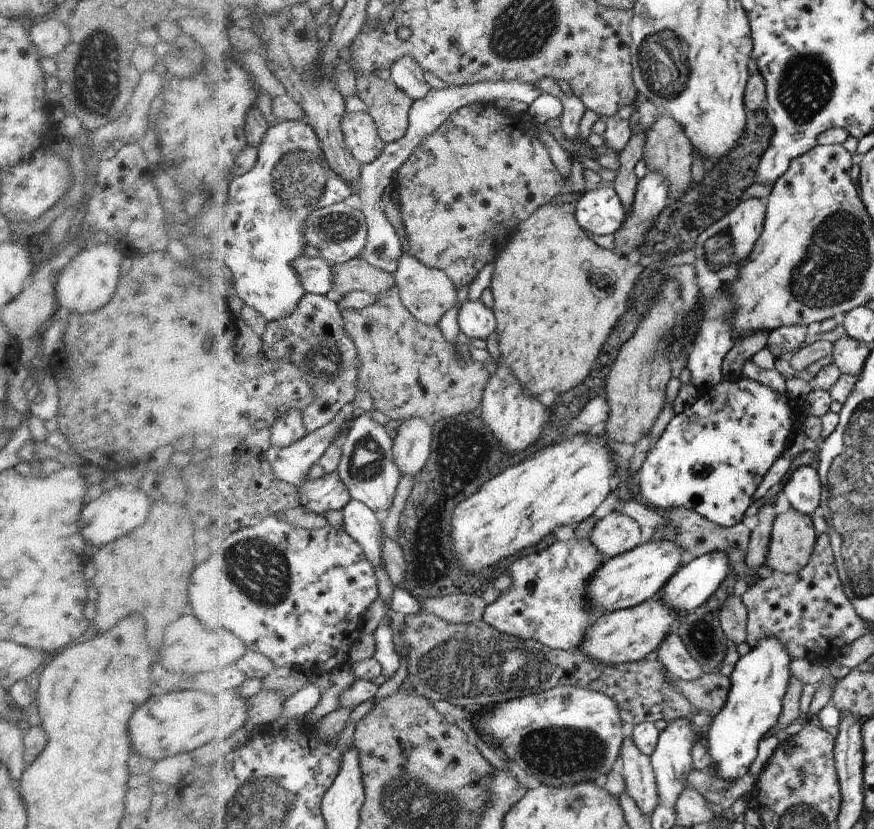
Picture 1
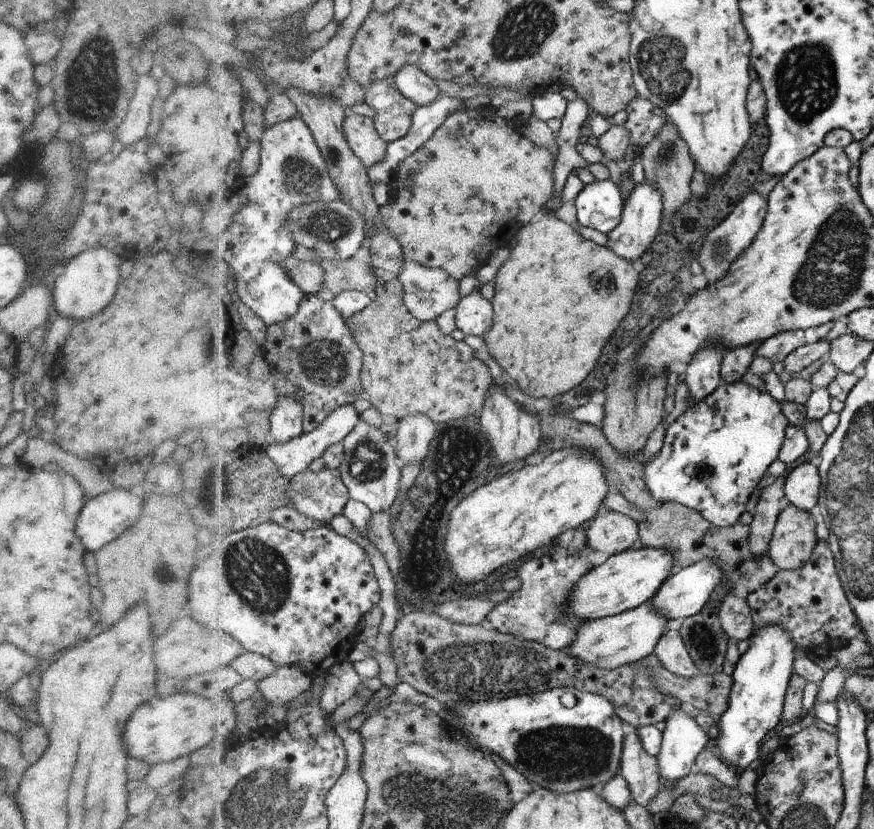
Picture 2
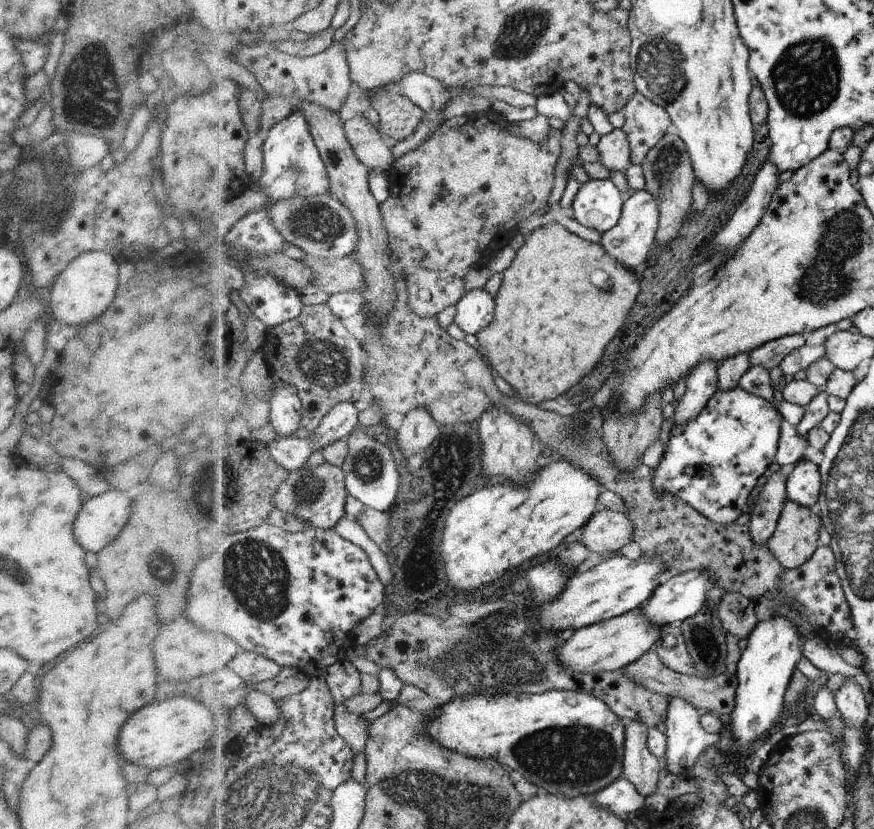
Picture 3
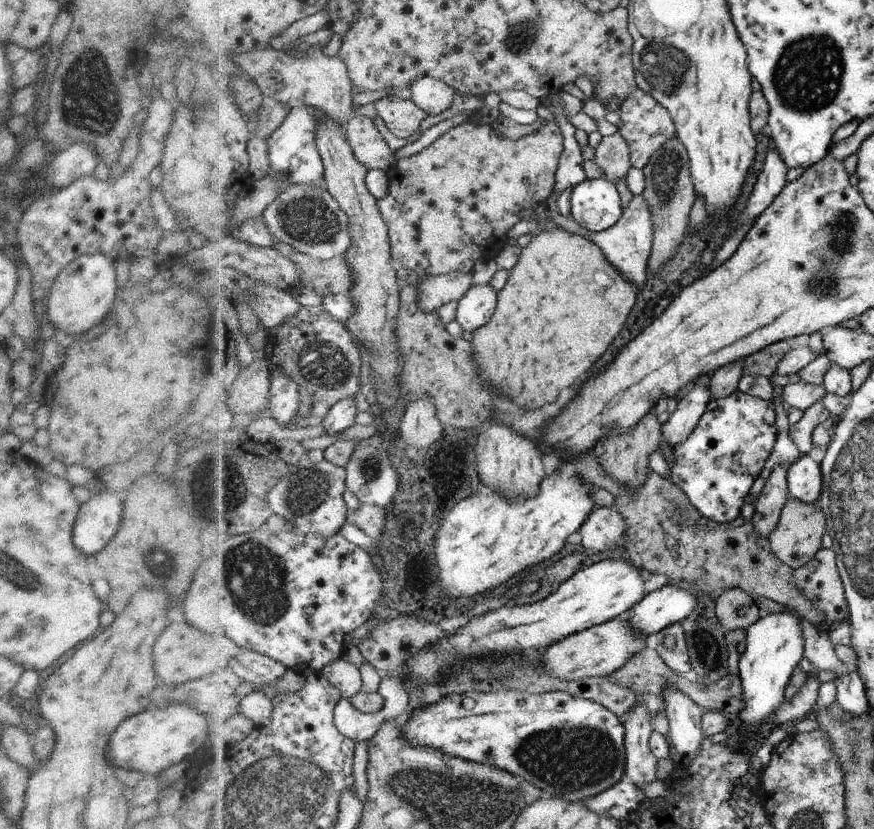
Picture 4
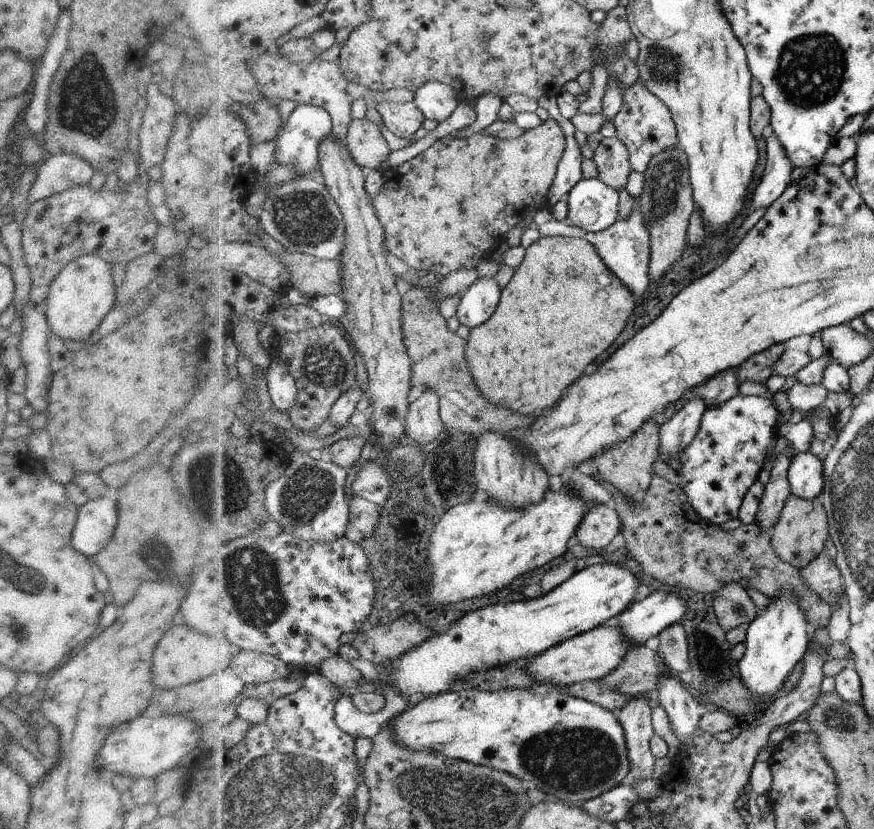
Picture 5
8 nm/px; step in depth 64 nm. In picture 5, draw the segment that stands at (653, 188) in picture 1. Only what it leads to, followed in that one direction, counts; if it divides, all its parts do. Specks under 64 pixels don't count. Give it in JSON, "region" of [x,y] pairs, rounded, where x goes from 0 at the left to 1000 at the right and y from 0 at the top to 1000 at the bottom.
{"region":[[[730,241],[721,261],[719,263],[707,264],[697,276],[692,279],[682,280],[682,282],[670,282],[666,280],[666,288],[675,290],[675,294],[683,300],[684,309],[692,315],[693,321],[698,323],[698,328],[703,328],[707,338],[721,347],[721,352],[725,357],[735,357],[741,344],[744,343],[743,335],[743,314],[746,310],[746,297],[744,296],[744,280],[743,273],[739,271],[739,261],[732,253]]]}

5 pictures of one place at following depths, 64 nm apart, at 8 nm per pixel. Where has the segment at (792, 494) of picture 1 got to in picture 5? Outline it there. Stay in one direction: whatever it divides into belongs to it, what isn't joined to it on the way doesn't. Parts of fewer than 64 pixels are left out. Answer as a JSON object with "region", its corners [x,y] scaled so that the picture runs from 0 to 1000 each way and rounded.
{"region":[[[913,545],[905,552],[900,577],[908,598],[929,603],[944,586],[944,562],[929,545]]]}

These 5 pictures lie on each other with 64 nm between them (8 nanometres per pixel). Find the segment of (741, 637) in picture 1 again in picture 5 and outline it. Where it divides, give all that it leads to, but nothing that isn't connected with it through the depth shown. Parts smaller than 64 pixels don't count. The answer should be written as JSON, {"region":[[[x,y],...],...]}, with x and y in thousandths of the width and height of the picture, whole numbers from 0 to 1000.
{"region":[[[833,702],[820,712],[817,721],[817,737],[822,753],[832,762],[847,755],[858,753],[865,748],[866,733],[863,726],[844,702]]]}

